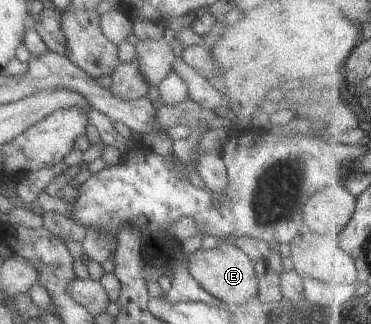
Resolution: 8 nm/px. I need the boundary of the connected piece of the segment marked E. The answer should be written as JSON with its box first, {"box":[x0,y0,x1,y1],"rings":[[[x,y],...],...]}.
{"box":[186,240,257,306],"rings":[[[223,240],[210,249],[200,247],[188,255],[186,260],[188,273],[205,292],[212,294],[225,305],[235,306],[256,296],[257,279],[252,261],[232,242],[224,243]]]}

